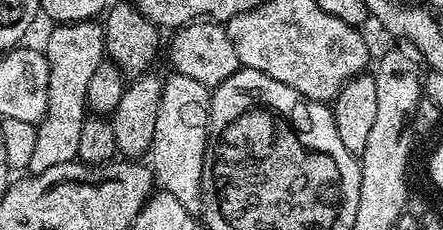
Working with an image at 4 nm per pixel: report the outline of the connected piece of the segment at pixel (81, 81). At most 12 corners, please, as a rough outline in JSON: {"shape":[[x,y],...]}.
{"shape":[[97,20],[45,40],[47,110],[30,173],[77,160],[87,86],[101,65]]}

